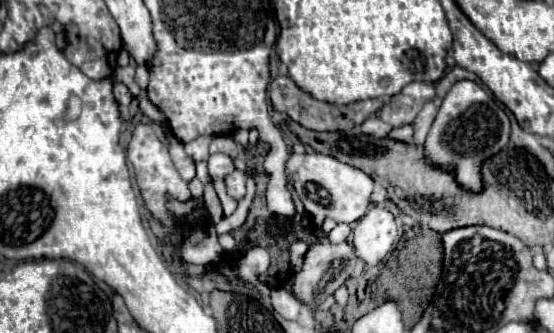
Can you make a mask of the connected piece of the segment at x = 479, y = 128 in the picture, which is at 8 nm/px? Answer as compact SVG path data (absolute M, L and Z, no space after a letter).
M459 80L451 86L443 104L437 112L437 118L425 140L425 156L443 170L453 170L457 182L471 190L479 192L483 180L479 166L485 158L497 154L509 142L509 118L503 104L499 104L489 92L471 80Z

